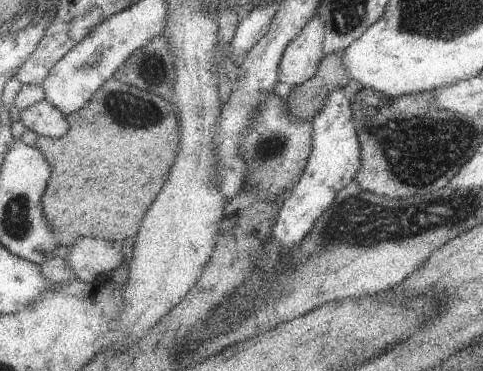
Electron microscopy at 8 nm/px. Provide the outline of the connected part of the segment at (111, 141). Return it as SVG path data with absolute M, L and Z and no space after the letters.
M158 96L158 110L162 112L162 118L160 118L160 122L158 122L156 126L152 126L152 128L136 128L136 126L118 122L118 120L112 116L112 112L108 110L108 106L106 106L104 102L92 100L92 102L82 110L66 116L70 128L62 138L55 139L52 137L43 137L42 135L37 137L35 147L41 150L45 154L45 157L49 159L53 170L43 198L43 205L45 206L45 213L49 221L53 224L53 229L57 232L58 238L61 240L62 246L73 247L75 242L80 241L81 238L108 239L118 242L133 241L134 238L136 238L145 220L145 214L149 212L150 207L155 203L154 200L157 200L157 196L162 192L168 180L169 174L176 162L176 157L178 156L179 146L181 145L181 124L178 122L176 114L174 114L172 104L168 104L166 100L162 100L162 98Z

